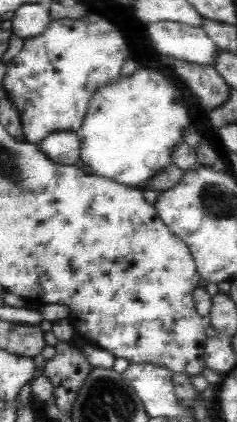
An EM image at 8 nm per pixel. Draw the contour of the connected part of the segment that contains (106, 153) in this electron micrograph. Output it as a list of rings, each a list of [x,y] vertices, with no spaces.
[[[139,67],[135,75],[121,77],[119,81],[113,79],[95,89],[94,95],[86,104],[85,119],[76,133],[80,139],[80,165],[89,165],[95,175],[141,189],[163,167],[173,164],[171,152],[178,143],[184,141],[185,131],[191,129],[191,117],[185,101],[181,101],[181,87],[175,81],[163,77],[167,75],[159,69]]]

